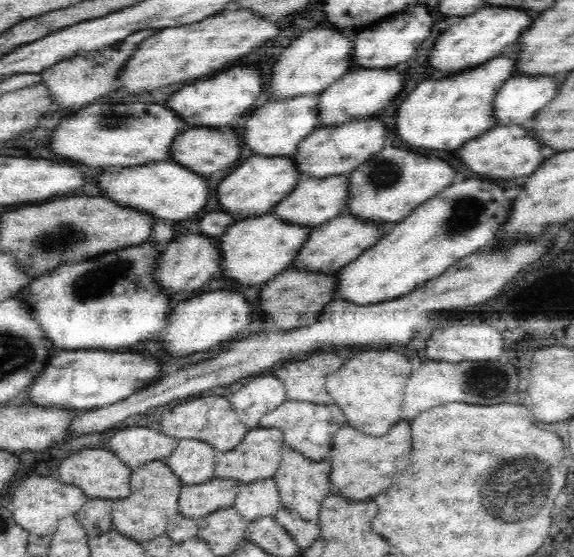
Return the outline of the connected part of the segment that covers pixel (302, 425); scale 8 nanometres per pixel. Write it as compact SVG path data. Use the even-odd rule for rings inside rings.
M288 399L283 405L267 412L261 418L261 427L279 427L283 431L284 441L287 441L285 445L303 453L307 459L319 461L327 459L333 436L339 431L343 421L347 421L347 419L337 405L319 405L310 401Z

